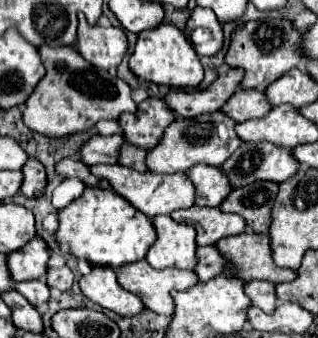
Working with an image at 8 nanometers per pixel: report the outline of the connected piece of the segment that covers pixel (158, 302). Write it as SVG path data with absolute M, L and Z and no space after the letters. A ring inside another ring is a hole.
M145 259L131 265L123 265L117 277L121 287L139 295L147 309L167 317L171 317L175 311L175 301L171 297L171 291L173 289L183 291L199 283L199 277L195 277L195 271L183 271L183 269L159 271L159 269L153 269Z

